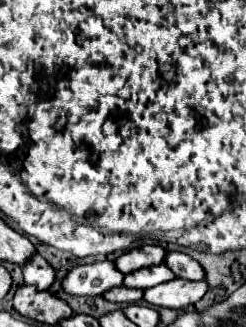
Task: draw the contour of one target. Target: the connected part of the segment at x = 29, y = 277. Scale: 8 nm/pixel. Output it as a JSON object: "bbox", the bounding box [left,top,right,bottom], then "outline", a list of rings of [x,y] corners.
{"bbox":[23,254,55,290],"outline":[[[35,254],[35,258],[23,266],[23,280],[25,284],[33,284],[37,290],[49,290],[55,282],[55,268]]]}

